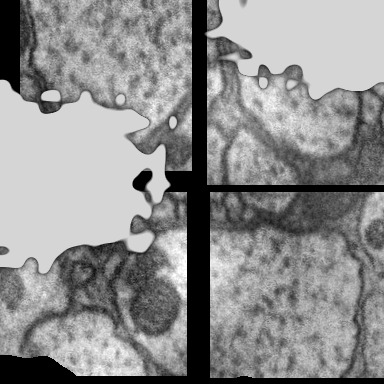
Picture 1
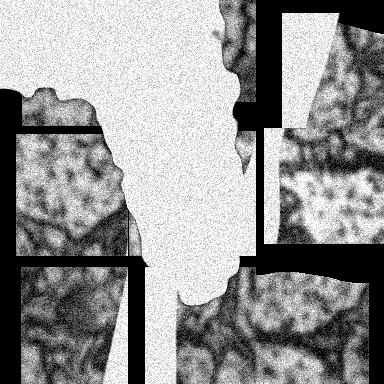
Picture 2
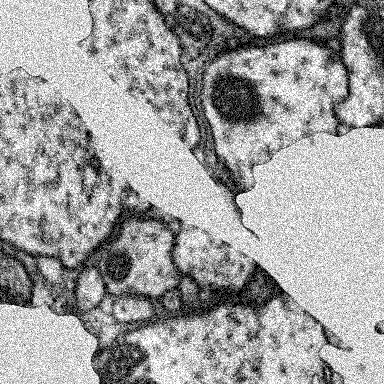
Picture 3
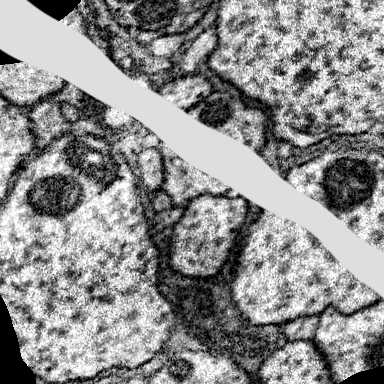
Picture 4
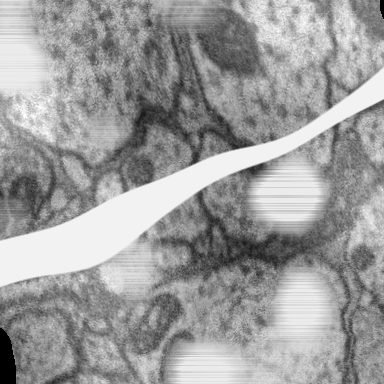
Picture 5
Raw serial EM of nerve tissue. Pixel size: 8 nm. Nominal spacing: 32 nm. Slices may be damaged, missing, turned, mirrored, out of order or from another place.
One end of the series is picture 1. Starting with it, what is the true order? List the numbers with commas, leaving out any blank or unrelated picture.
1, 2, 3, 4, 5

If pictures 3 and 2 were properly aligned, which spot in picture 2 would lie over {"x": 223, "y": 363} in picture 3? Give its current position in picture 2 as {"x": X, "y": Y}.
{"x": 364, "y": 225}

